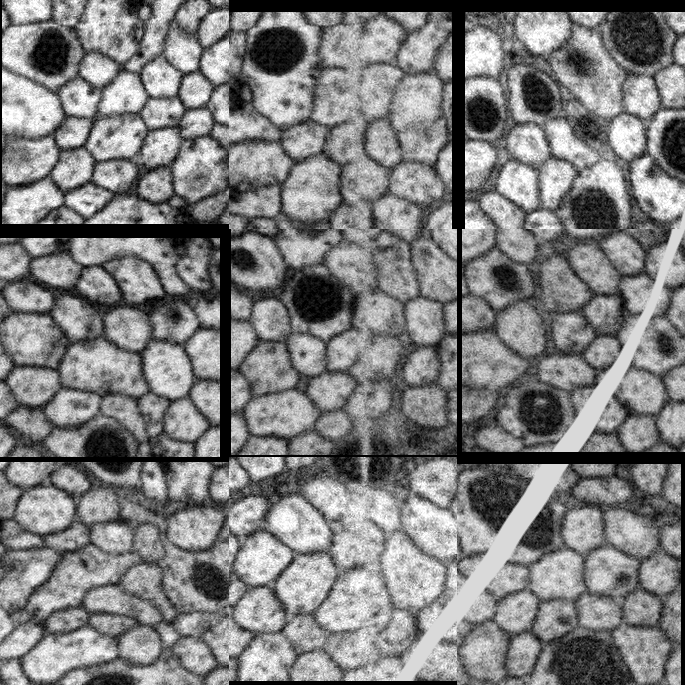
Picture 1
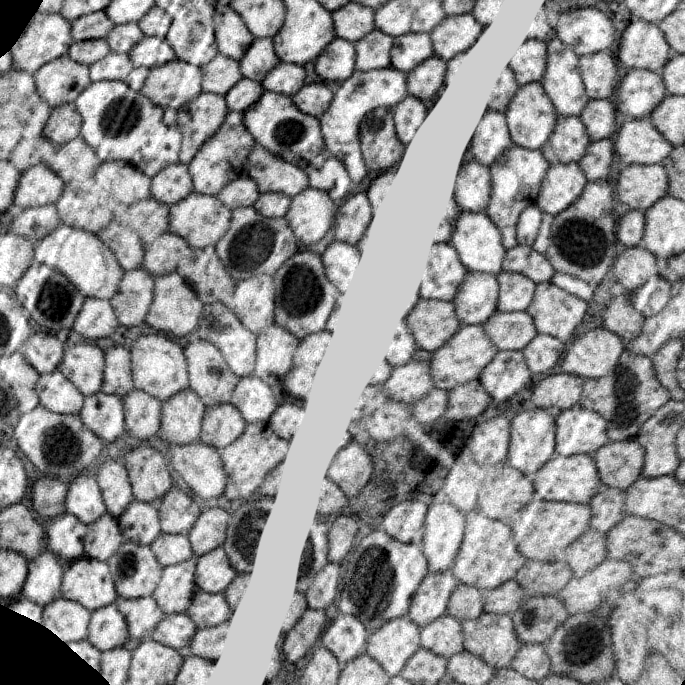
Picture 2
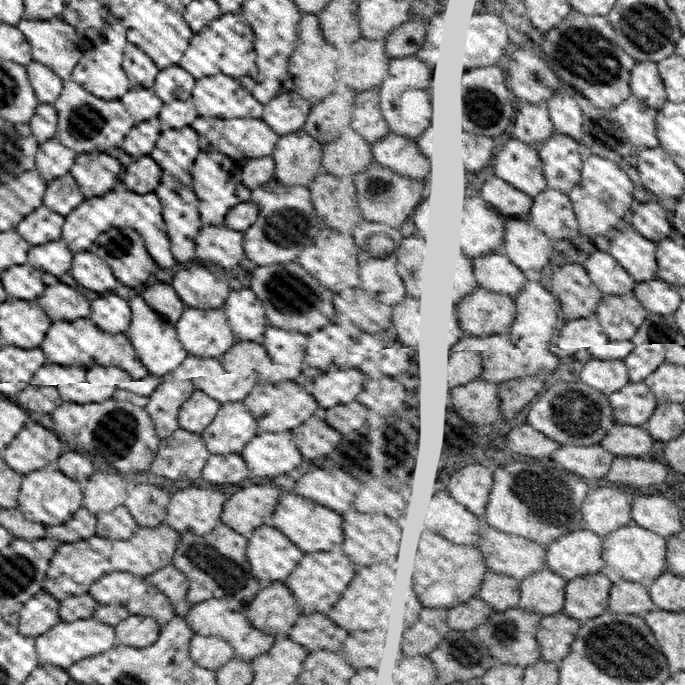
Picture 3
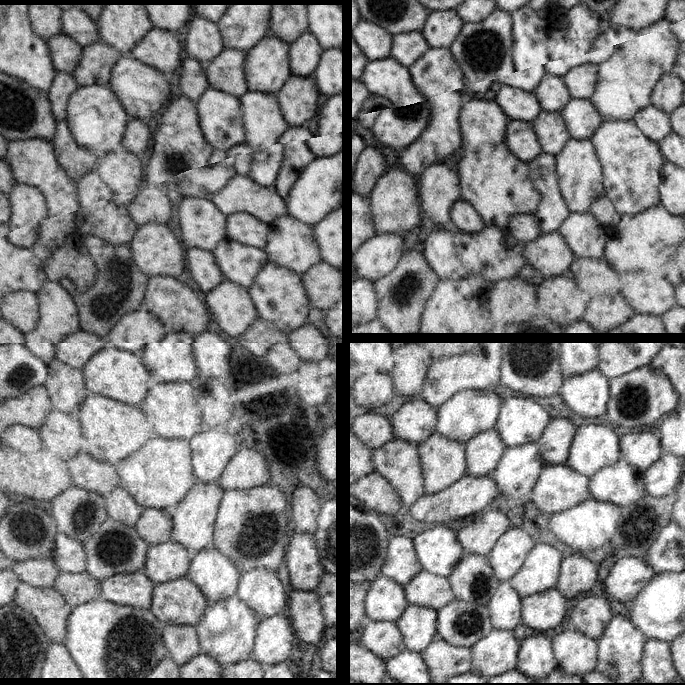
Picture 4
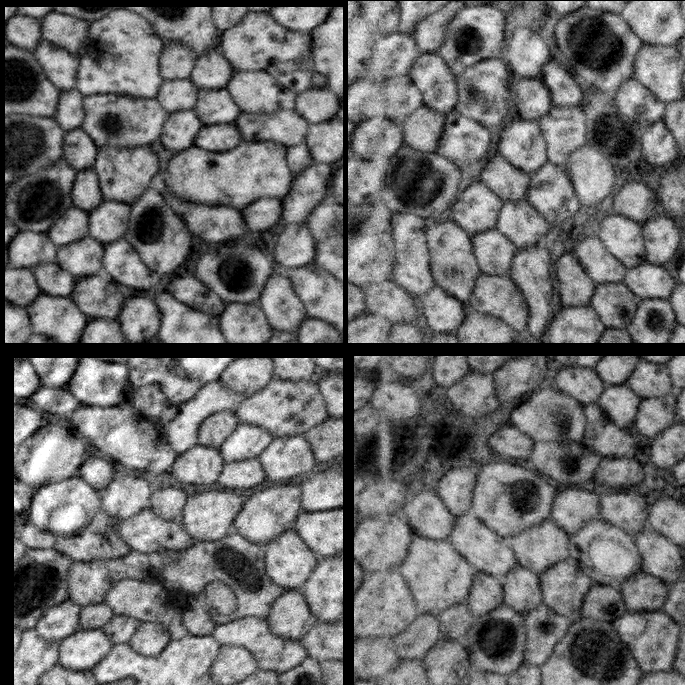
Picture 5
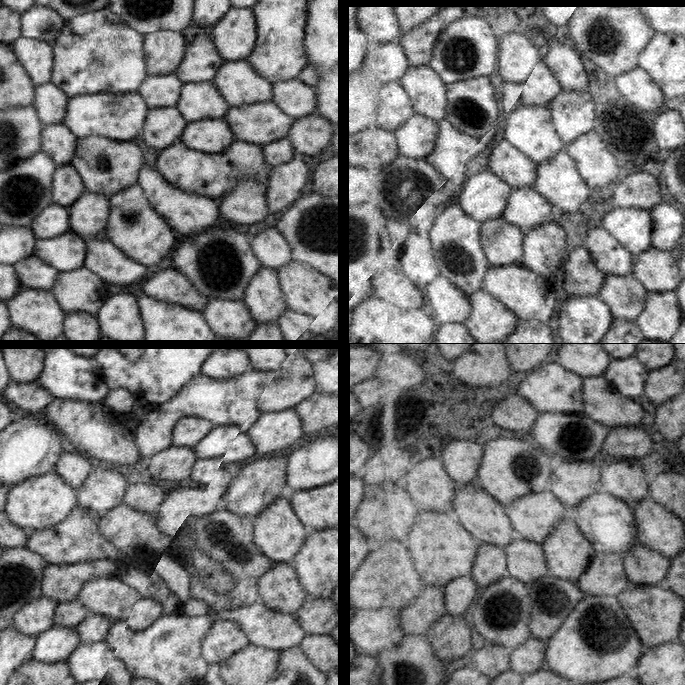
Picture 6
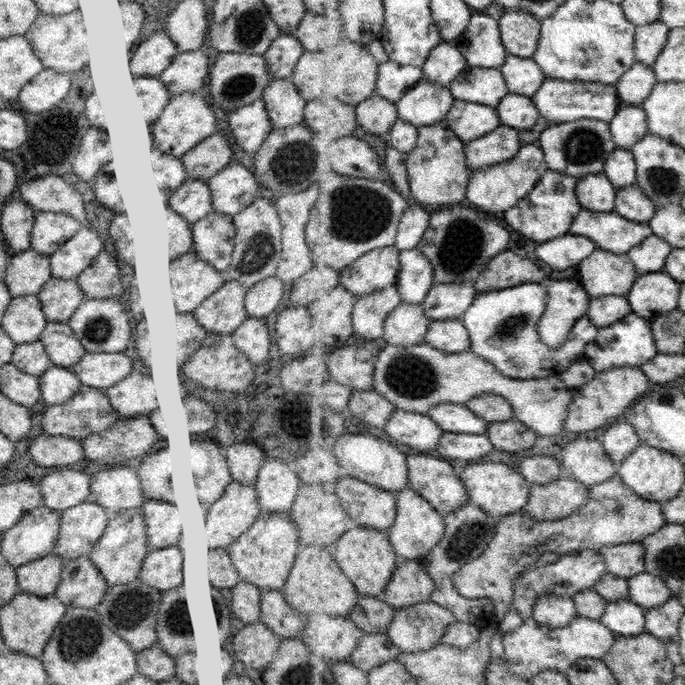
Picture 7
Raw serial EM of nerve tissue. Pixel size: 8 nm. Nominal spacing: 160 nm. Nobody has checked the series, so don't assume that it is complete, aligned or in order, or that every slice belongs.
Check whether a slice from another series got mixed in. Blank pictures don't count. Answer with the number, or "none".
none

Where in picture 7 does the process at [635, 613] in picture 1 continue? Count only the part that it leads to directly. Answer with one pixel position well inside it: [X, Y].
[39, 578]

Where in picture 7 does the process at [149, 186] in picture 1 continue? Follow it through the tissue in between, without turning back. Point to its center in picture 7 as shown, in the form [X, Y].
[500, 147]

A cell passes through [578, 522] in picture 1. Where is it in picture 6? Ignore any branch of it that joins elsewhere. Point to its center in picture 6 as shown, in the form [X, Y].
[574, 481]

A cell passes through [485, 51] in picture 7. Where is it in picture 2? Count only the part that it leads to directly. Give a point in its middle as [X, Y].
[222, 74]

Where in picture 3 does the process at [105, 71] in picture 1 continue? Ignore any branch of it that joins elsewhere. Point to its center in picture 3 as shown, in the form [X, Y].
[53, 43]

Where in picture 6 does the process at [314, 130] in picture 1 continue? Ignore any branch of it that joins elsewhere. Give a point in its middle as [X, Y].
[294, 98]

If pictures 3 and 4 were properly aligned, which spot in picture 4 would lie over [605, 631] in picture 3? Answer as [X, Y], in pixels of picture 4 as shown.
[140, 627]

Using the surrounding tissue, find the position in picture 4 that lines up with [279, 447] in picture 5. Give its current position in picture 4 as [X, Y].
[247, 294]

